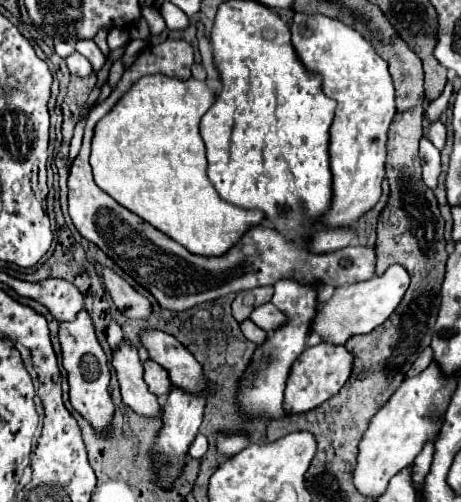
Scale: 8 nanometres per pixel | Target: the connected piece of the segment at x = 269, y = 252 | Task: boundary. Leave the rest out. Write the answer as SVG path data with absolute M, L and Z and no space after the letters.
M167 40L157 46L147 46L137 56L137 60L125 70L121 82L111 92L107 100L97 104L85 124L83 146L77 158L71 164L69 172L69 216L83 238L97 244L123 272L127 272L135 282L147 288L163 308L169 310L187 310L195 304L203 304L231 292L251 290L257 286L273 286L279 278L295 276L299 282L315 282L315 284L331 284L341 286L345 282L361 282L375 274L375 248L373 246L347 246L329 254L311 254L305 248L285 242L281 234L277 234L269 226L253 226L249 228L241 240L221 256L197 256L191 254L185 246L179 246L161 230L155 230L151 224L143 222L137 214L131 214L125 206L119 206L107 192L103 192L95 180L89 166L89 152L95 124L109 114L111 108L125 96L125 92L141 78L149 74L173 76L179 80L187 80L191 76L193 64L193 48L187 42Z

